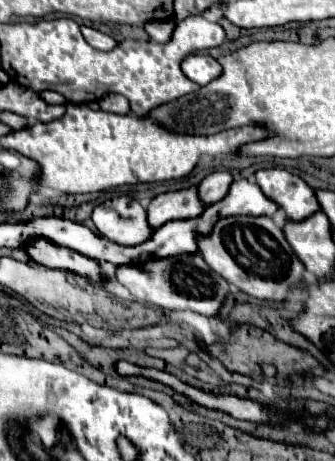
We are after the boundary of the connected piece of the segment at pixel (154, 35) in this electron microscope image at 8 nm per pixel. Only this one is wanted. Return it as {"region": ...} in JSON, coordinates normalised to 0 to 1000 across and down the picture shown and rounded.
{"region":[[[510,41],[510,46],[445,46],[445,50],[433,50],[433,67],[463,89],[504,89],[504,80],[516,72],[516,59],[522,59],[522,41]]]}

